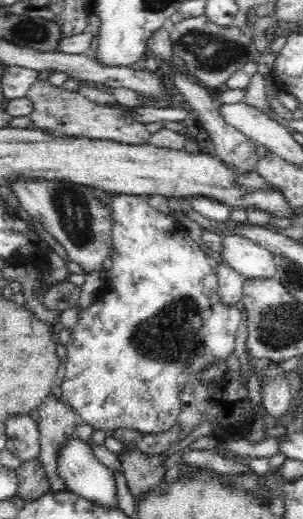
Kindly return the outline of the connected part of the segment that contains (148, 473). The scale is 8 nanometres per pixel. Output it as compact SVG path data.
M133 445L126 448L126 453L120 458L122 474L127 486L134 497L151 492L163 481L166 468L163 467L164 457L148 455L141 451L129 451Z

